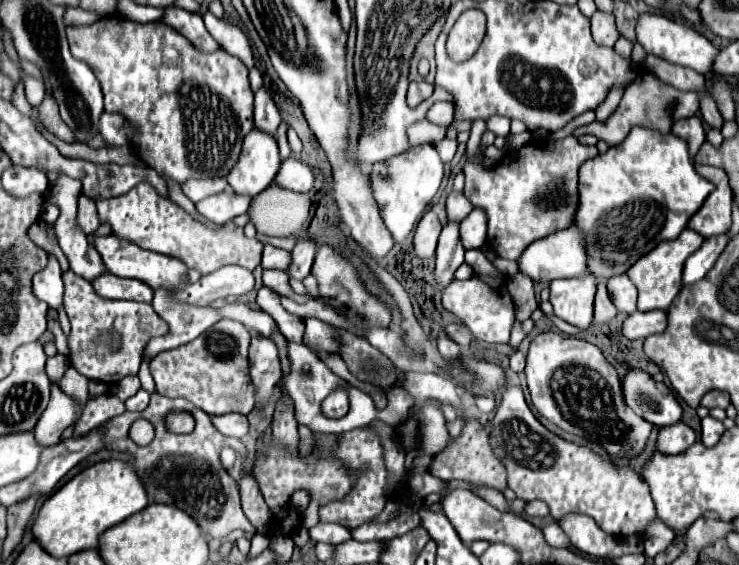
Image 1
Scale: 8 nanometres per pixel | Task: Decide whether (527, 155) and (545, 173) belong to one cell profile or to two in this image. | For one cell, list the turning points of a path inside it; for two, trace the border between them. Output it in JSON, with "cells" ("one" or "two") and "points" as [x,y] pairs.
{"cells":"one","points":[[535,172]]}

